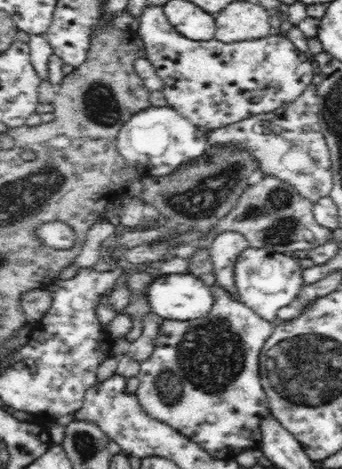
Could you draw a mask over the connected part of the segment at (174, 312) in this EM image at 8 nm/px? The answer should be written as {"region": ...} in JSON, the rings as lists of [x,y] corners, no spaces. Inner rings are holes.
{"region":[[[190,272],[158,276],[148,286],[146,294],[152,312],[168,320],[194,321],[195,318],[206,316],[214,304],[211,287]]]}

